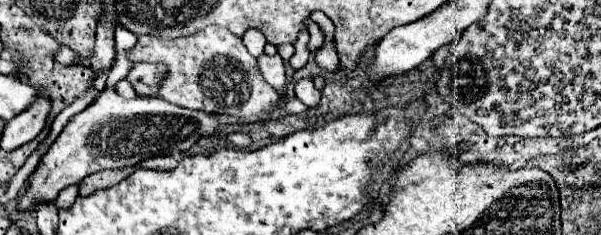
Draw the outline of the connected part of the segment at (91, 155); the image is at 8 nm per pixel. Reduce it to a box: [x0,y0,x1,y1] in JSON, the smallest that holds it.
[20,25,224,211]

